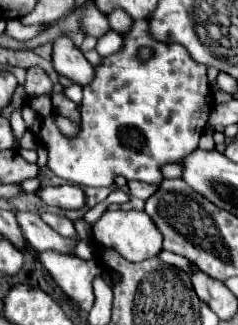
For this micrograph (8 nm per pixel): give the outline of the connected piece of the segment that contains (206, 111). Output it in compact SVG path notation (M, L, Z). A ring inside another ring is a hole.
M147 18L133 20L129 32L121 34L123 44L115 54L109 54L95 66L95 78L91 84L83 88L81 102L81 128L79 134L67 138L59 132L52 111L52 101L47 95L29 99L22 108L22 117L26 128L34 134L41 144L47 148L47 168L59 178L79 184L79 186L111 187L115 176L125 176L127 180L141 180L147 184L159 184L163 180L161 168L165 164L181 162L191 150L197 148L203 128L209 120L213 108L213 92L207 80L207 66L199 66L199 62L191 62L191 54L183 50L177 42L153 42L147 30ZM151 44L155 56L149 62L137 60L137 48Z

